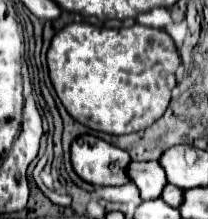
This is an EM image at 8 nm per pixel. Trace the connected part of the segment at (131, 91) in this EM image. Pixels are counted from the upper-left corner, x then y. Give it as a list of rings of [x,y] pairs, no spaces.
[[[84,22],[68,24],[52,38],[46,60],[50,82],[68,114],[80,124],[106,134],[130,134],[154,124],[168,108],[170,92],[176,86],[174,74],[180,66],[180,56],[170,34],[142,24],[120,28],[96,28]]]

